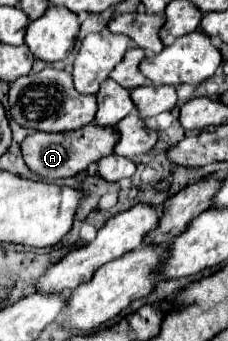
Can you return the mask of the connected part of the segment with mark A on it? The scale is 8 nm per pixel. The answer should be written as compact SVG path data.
M90 123L66 135L52 135L52 133L42 133L42 131L30 133L20 143L20 151L28 169L36 173L40 179L52 183L56 179L74 177L76 173L86 171L86 167L90 167L92 163L98 163L98 159L102 159L104 155L110 155L114 151L116 141L118 141L116 129L104 129L104 127L96 127L94 123Z

